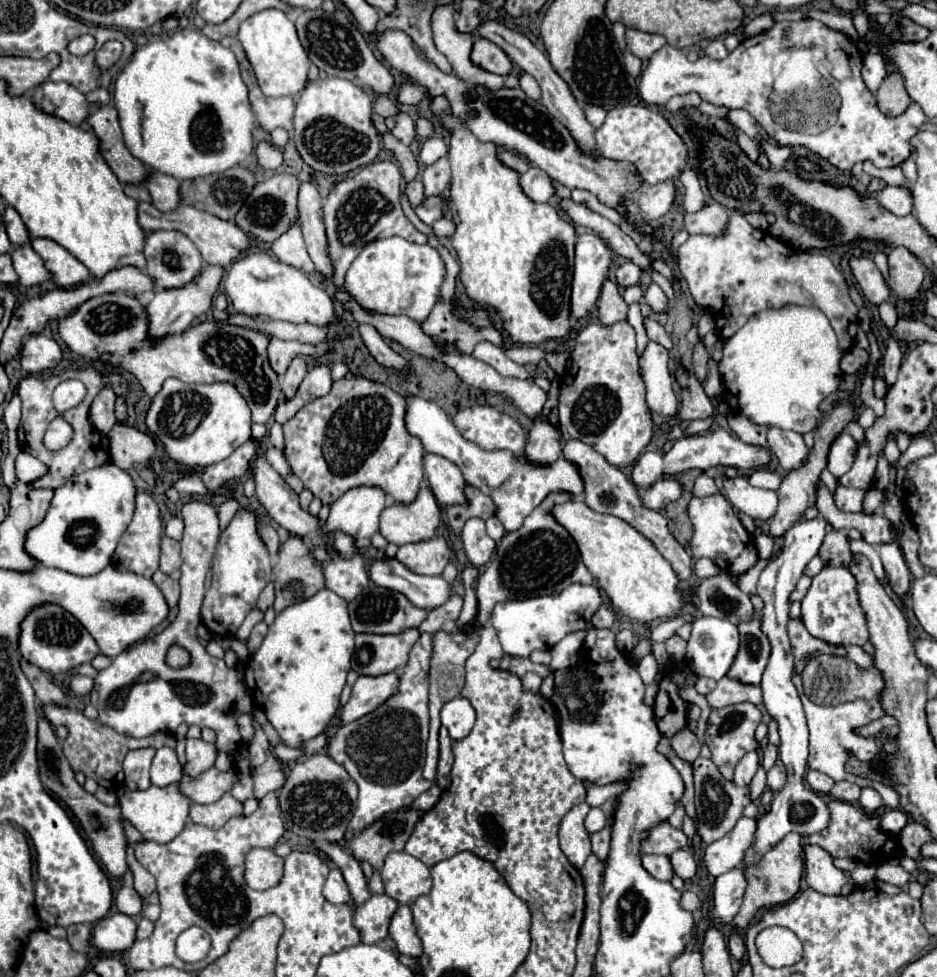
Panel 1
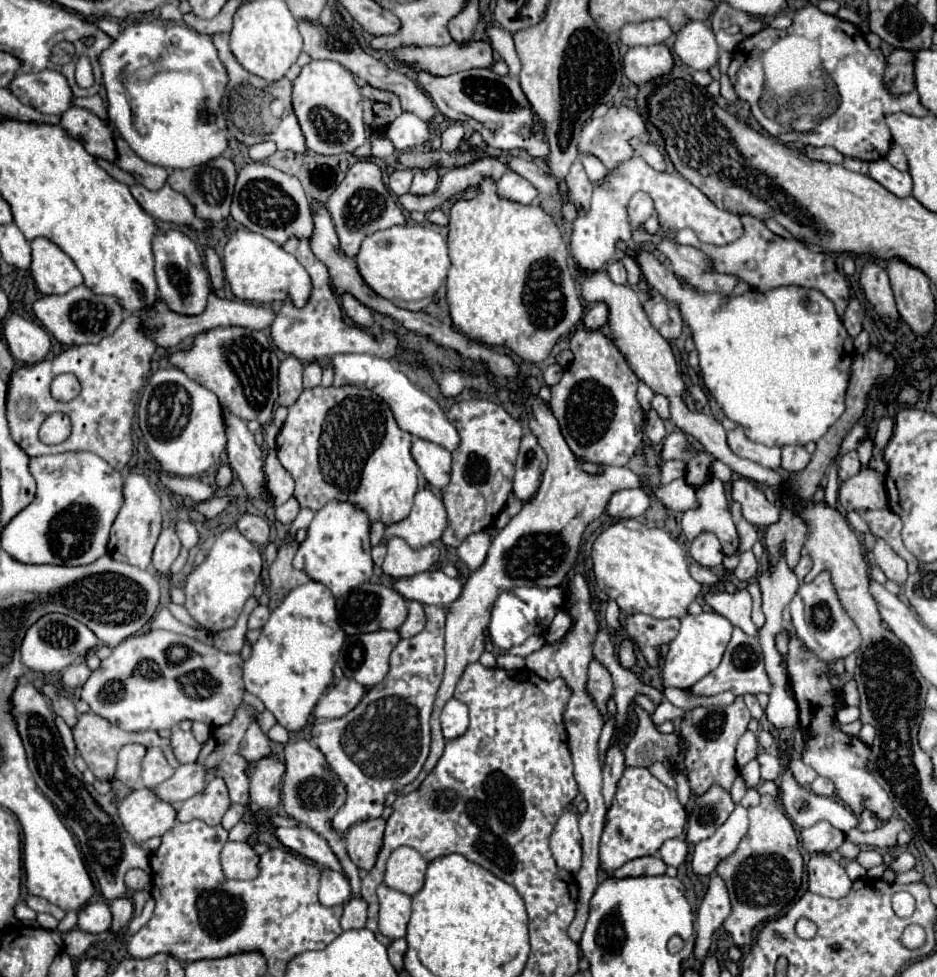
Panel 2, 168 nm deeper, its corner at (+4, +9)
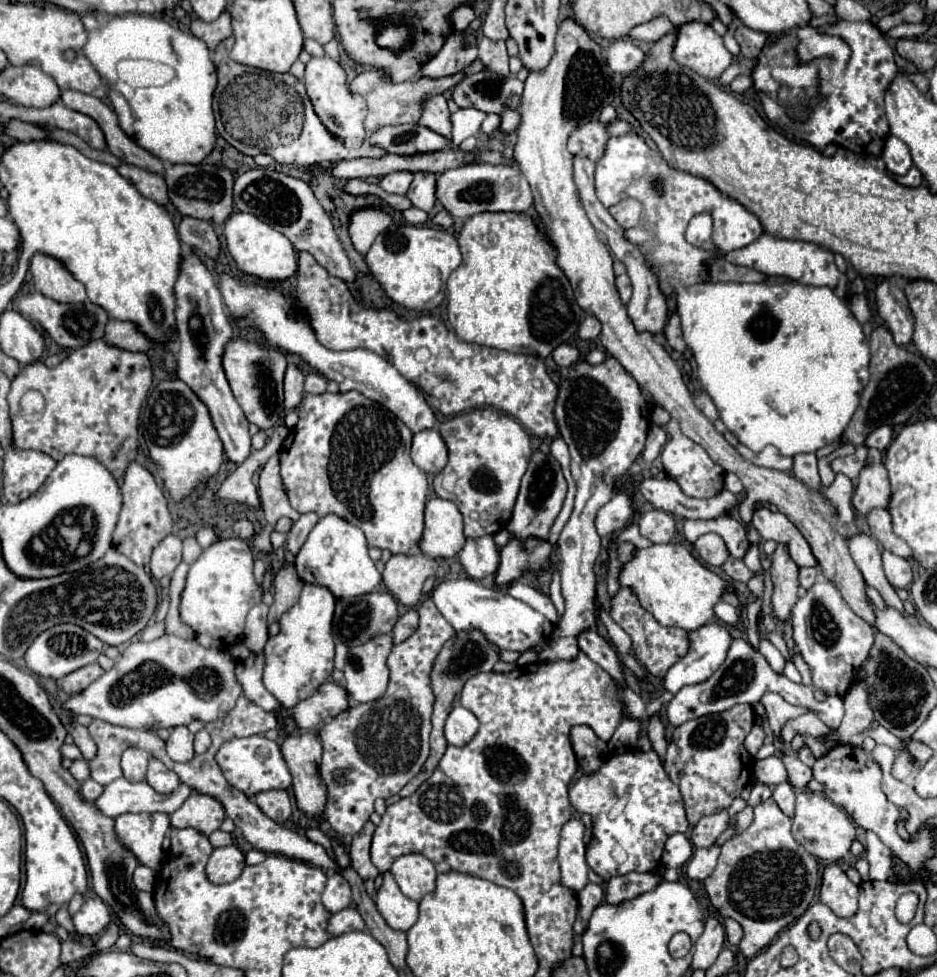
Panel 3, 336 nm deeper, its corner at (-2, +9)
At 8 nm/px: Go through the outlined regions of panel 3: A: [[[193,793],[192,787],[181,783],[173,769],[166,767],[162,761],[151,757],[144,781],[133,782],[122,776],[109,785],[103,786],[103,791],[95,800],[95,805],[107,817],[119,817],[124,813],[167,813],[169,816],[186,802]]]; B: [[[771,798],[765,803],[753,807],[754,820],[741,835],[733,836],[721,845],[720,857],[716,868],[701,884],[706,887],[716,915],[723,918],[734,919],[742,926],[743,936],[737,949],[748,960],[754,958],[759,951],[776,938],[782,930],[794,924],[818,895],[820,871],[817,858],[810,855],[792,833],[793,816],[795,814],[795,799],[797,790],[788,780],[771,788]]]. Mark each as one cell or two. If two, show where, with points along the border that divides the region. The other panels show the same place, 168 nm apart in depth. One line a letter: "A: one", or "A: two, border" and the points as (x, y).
A: two, border (144, 780), (161, 792), (172, 790), (180, 782)
B: two, border (771, 798), (783, 812), (792, 818)

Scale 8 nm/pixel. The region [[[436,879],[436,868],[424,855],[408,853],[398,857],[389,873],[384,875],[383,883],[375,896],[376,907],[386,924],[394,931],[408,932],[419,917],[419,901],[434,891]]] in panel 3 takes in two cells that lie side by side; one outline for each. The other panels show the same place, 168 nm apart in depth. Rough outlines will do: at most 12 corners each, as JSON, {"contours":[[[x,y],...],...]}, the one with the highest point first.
{"contours":[[[420,853],[401,855],[389,873],[421,901],[435,889],[436,868]],[[384,875],[375,903],[386,924],[408,932],[419,902]]]}

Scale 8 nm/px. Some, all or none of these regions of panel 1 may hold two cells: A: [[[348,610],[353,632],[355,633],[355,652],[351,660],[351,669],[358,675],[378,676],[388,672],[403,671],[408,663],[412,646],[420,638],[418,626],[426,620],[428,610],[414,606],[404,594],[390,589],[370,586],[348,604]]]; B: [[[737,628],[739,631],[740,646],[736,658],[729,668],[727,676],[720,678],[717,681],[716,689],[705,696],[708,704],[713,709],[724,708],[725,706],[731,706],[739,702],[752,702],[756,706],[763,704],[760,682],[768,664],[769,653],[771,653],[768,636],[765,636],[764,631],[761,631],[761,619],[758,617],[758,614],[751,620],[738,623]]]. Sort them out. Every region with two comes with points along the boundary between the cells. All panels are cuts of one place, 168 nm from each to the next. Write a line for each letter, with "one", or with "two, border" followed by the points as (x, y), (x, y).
A: two, border (417, 628), (410, 627), (398, 633), (369, 633), (367, 631), (355, 633)
B: two, border (727, 675), (737, 678), (741, 682), (757, 683), (759, 685)

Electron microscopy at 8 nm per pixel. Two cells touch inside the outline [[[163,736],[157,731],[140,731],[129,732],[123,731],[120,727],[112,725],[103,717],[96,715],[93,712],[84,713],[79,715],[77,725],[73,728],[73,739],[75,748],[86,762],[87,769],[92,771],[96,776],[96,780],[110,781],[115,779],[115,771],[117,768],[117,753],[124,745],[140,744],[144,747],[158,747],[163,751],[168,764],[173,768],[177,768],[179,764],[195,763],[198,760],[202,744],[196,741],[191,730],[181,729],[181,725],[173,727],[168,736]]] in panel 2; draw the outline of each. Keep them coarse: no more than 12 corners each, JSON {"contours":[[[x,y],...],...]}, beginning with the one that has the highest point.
{"contours":[[[93,712],[79,715],[75,748],[96,780],[115,779],[124,745],[158,747],[179,766],[169,738],[129,732]],[[173,727],[168,735],[179,764],[195,763],[202,744],[191,730]]]}

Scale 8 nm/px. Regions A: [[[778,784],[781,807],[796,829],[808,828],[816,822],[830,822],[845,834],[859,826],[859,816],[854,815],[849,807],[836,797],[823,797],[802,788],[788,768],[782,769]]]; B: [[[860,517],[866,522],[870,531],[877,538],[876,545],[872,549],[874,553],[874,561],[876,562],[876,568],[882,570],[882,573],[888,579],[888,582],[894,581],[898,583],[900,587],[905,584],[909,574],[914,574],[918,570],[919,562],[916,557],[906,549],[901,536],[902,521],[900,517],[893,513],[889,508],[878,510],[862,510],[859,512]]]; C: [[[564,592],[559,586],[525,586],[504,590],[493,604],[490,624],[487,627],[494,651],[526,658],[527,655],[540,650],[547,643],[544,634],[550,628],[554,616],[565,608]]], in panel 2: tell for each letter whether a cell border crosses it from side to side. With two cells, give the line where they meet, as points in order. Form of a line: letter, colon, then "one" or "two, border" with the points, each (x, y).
A: one
B: two, border (877, 538), (883, 539), (905, 561), (906, 569), (909, 573)
C: two, border (543, 635), (531, 634), (520, 644), (511, 646), (505, 652)

